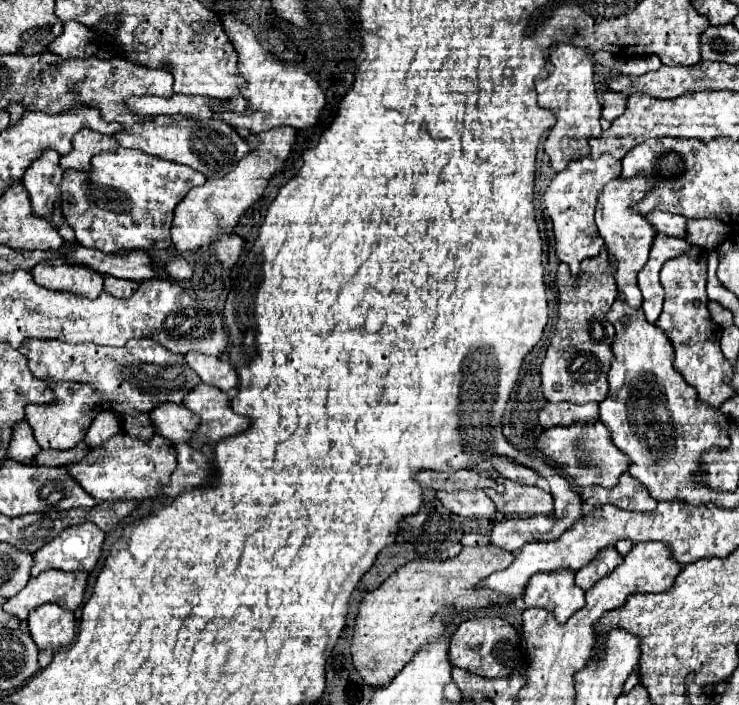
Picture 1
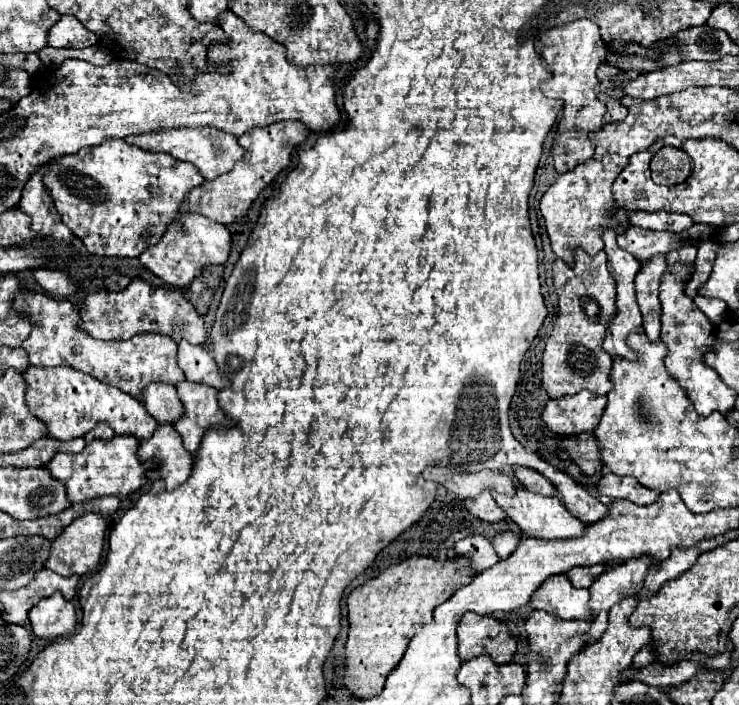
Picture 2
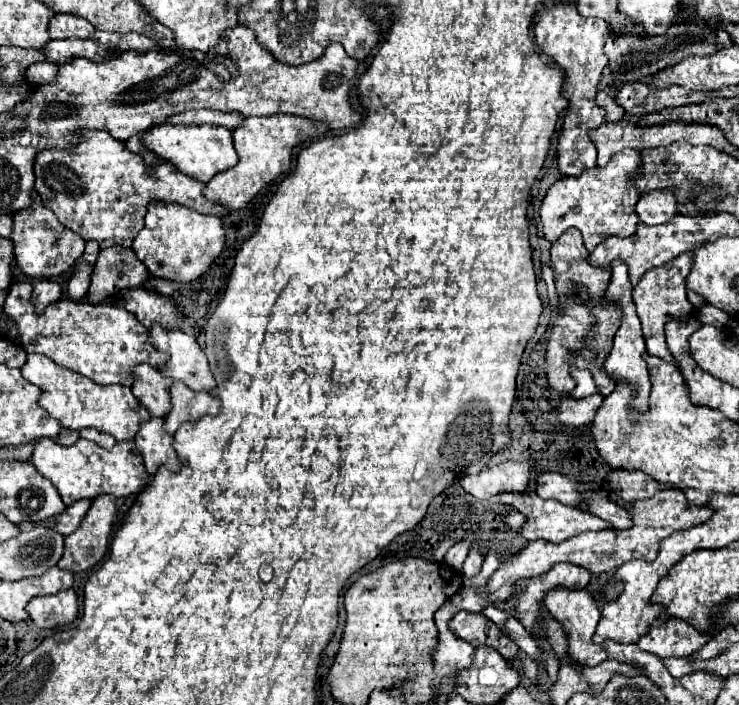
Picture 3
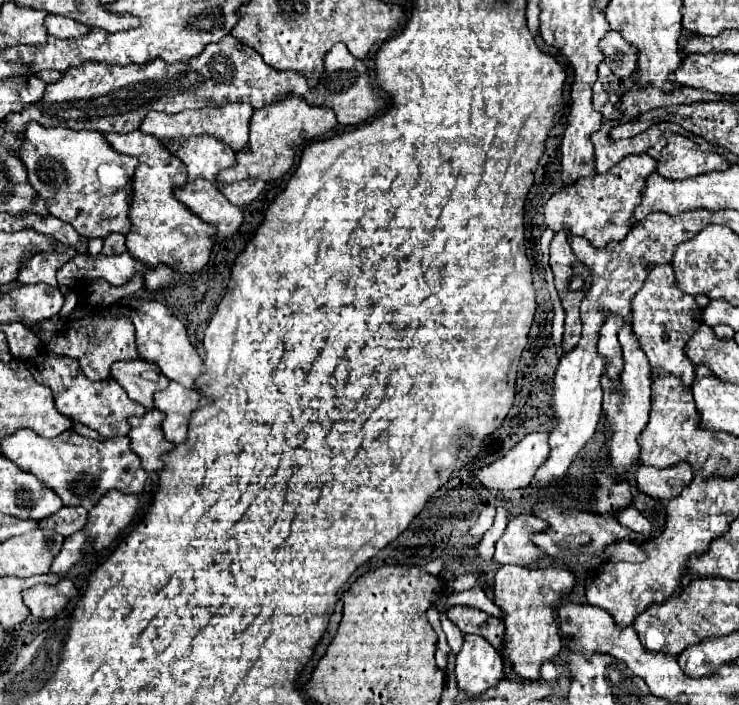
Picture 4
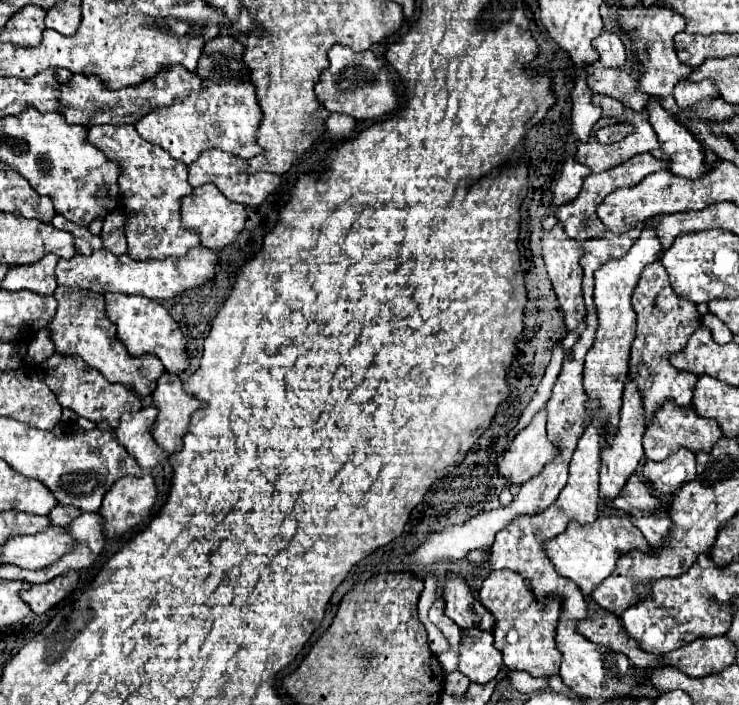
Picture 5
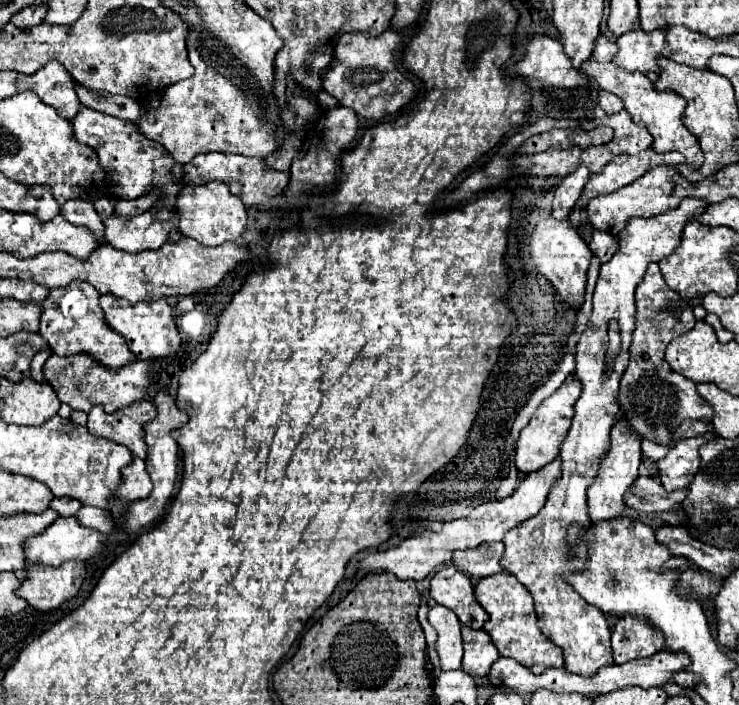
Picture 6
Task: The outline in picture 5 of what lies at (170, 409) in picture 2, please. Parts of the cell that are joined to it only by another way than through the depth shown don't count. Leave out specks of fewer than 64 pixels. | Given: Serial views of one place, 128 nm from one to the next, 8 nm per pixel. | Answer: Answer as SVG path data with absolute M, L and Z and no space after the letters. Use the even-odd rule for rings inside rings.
M58 286L54 292L58 302L56 316L48 322L50 340L56 346L56 352L62 356L82 356L92 368L100 370L100 374L110 382L128 384L140 396L148 396L156 388L156 380L164 374L164 366L156 356L130 356L124 344L116 338L116 326L108 320L104 312L104 296L92 290Z

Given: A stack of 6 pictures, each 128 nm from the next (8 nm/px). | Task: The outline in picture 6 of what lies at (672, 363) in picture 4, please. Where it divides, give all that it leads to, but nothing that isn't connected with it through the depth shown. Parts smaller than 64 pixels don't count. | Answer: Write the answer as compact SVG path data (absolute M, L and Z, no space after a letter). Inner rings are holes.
M650 264L644 280L636 288L636 330L632 332L630 362L620 378L618 392L620 416L640 438L656 444L672 444L674 430L678 430L684 420L712 422L714 418L712 406L702 400L702 396L698 396L696 384L686 376L674 372L664 360L666 346L696 324L692 308L688 308L688 312L680 312L680 316L668 316L668 312L660 312L660 308L664 308L668 300L676 300L676 292L672 292L664 282L658 264Z

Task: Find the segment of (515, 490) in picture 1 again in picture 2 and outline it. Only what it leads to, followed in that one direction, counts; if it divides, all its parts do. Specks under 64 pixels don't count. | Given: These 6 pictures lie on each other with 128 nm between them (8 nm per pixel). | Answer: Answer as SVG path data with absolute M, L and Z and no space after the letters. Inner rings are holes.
M518 490L514 496L506 496L500 494L498 498L494 498L498 502L498 506L518 524L520 532L524 536L530 538L548 538L548 540L564 540L564 538L578 538L586 532L588 524L584 524L582 520L578 520L576 516L572 516L566 506L562 504L562 500L558 498L548 498L548 496L540 496L540 494L532 494L528 490Z

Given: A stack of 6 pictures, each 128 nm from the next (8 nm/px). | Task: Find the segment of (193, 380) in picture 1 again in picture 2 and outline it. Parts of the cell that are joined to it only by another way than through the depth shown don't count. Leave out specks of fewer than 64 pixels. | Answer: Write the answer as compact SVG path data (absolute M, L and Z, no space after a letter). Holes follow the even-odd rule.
M20 290L16 294L14 308L28 322L32 322L32 332L22 344L22 348L30 356L30 364L36 364L36 366L70 366L74 370L80 370L84 374L90 374L90 376L98 378L100 382L116 386L122 392L126 392L126 394L130 394L138 400L140 400L142 388L146 388L148 382L160 380L160 382L166 382L166 384L178 384L180 380L184 380L184 372L180 372L180 368L176 364L176 342L170 336L144 332L144 334L132 336L130 340L96 340L82 328L82 322L80 322L82 318L80 318L80 312L78 312L76 304L72 304L70 300L48 298L46 294L36 292L36 290L28 290L28 292Z

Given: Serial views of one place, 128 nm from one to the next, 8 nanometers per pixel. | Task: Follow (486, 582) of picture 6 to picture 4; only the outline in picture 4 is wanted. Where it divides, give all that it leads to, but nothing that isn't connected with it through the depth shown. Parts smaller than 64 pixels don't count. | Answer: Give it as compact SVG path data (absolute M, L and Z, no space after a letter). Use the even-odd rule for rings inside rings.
M514 564L502 566L494 580L492 580L492 594L494 594L494 604L502 610L504 614L504 624L506 624L506 634L504 634L504 642L502 642L502 656L506 660L512 662L514 672L524 678L524 680L538 680L540 678L540 666L546 660L554 660L560 650L562 650L562 640L560 640L560 632L556 626L556 618L554 618L554 610L562 604L562 600L570 594L574 586L574 574L568 572L568 568L520 568Z

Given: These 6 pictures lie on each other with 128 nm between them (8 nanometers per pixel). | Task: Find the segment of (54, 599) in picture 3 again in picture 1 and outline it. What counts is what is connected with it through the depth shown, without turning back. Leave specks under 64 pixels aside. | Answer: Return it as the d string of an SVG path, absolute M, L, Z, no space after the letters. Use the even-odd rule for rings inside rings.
M42 604L28 616L30 636L40 650L58 650L74 640L74 614L58 604Z

